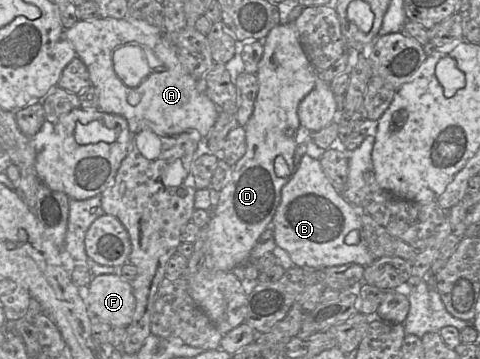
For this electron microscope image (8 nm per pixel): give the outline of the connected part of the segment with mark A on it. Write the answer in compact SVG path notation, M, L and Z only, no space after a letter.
M96 18L88 21L78 20L71 28L65 29L64 35L66 39L73 45L77 57L83 61L88 69L91 86L95 88L99 99L98 109L101 112L121 117L127 124L128 129L132 135L138 134L141 131L153 131L161 137L169 137L185 132L197 131L202 138L205 138L214 126L218 117L218 108L204 93L206 90L205 79L195 80L185 71L179 61L175 46L166 37L162 29L152 26L145 21L133 18Z

